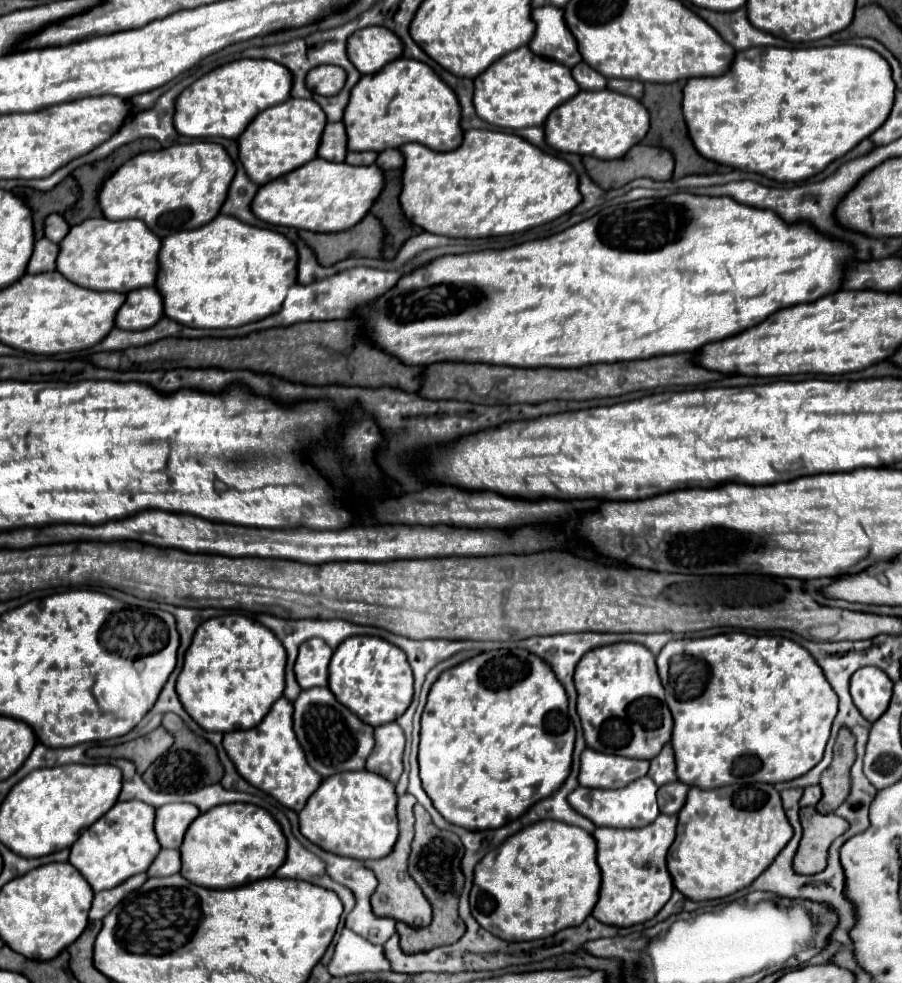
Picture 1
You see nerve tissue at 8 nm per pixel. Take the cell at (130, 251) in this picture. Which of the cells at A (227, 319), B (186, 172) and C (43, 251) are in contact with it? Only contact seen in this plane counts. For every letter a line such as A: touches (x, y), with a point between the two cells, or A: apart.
A: touches (158, 262)
B: touches (137, 219)
C: touches (57, 256)

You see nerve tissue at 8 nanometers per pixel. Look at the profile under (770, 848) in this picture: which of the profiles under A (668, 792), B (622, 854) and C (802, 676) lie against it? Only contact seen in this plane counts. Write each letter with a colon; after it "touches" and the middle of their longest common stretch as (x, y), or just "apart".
A: touches (685, 801)
B: touches (667, 854)
C: touches (731, 784)

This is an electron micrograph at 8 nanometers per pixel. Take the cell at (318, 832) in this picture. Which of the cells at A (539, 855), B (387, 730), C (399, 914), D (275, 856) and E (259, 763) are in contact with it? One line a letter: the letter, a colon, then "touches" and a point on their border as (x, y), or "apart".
A: apart
B: touches (380, 775)
C: touches (397, 838)
D: apart
E: touches (311, 795)

